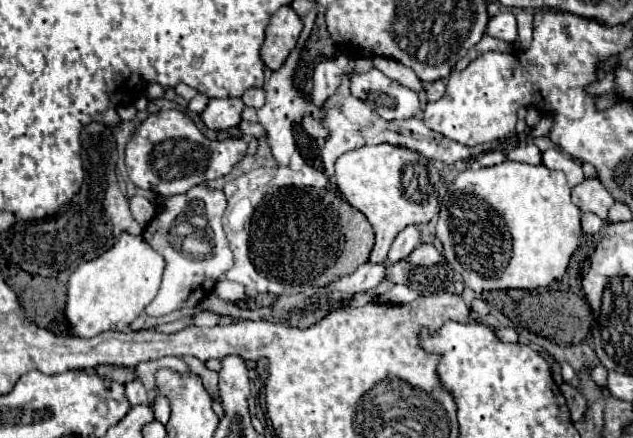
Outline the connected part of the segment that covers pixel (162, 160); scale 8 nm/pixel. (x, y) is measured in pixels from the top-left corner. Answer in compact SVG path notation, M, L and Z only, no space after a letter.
M166 110L152 114L146 122L136 126L136 132L126 146L126 170L136 186L146 186L148 190L168 192L168 196L174 196L228 174L232 166L246 156L246 148L248 144L242 138L212 142L202 136L186 114L180 110Z

